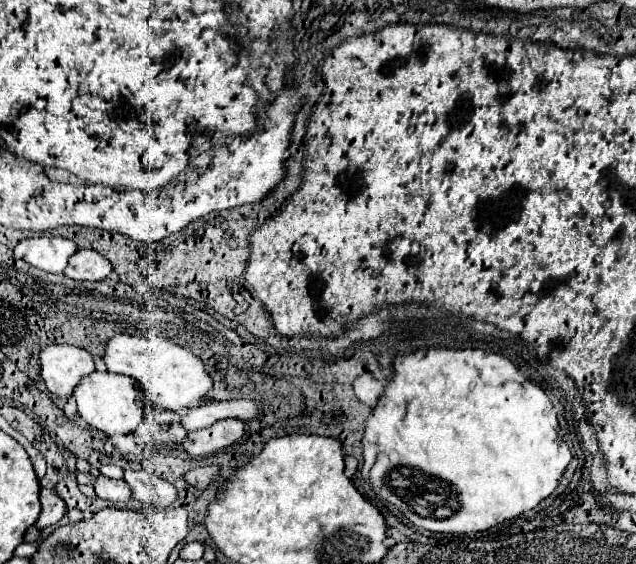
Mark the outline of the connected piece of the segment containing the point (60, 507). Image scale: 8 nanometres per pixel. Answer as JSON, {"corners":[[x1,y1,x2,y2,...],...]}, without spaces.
{"corners":[[41,489,41,507,43,507,41,515,39,515,37,523,35,523,37,529,57,525,61,521,61,517,67,513,65,501,53,489]]}

